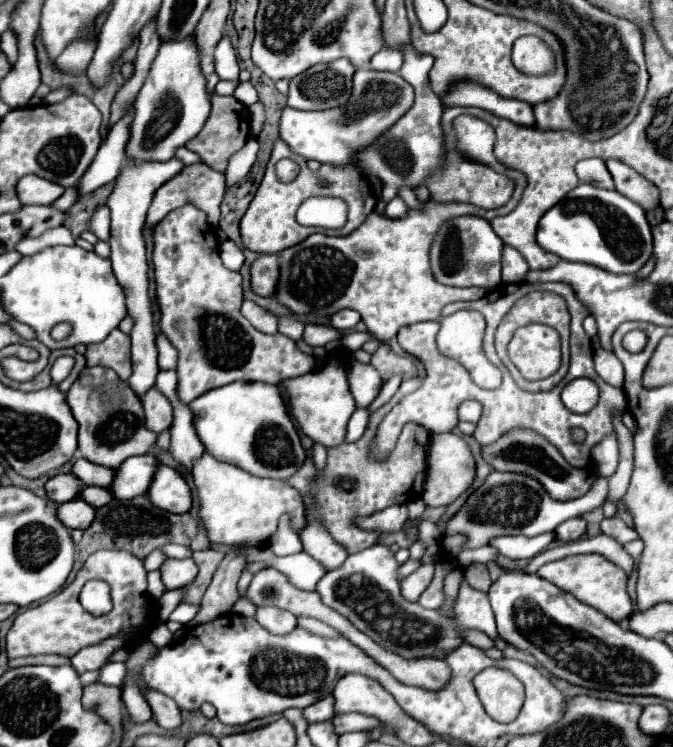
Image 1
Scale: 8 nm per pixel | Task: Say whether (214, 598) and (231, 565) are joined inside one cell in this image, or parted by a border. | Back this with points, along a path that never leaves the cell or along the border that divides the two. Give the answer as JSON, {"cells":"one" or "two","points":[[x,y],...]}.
{"cells":"one","points":[[222,600]]}

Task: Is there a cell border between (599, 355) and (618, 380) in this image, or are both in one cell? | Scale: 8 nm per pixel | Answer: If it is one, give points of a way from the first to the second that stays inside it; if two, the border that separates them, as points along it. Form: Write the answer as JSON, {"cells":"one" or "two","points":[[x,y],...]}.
{"cells":"one","points":[[614,365]]}

